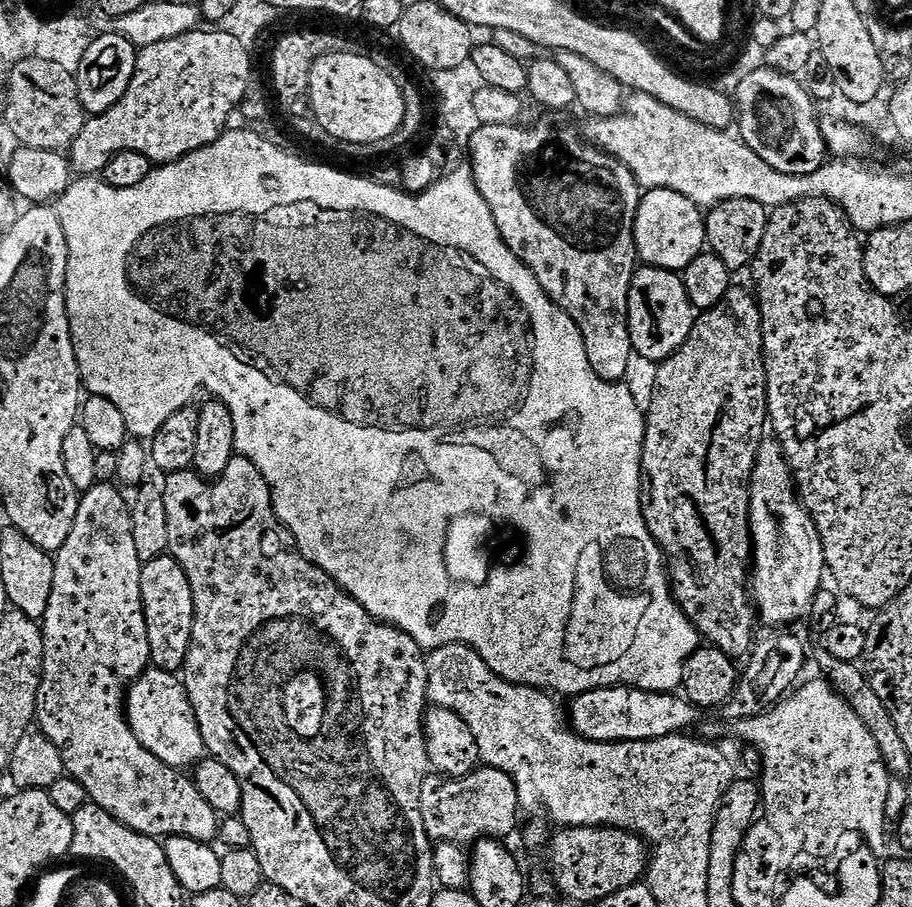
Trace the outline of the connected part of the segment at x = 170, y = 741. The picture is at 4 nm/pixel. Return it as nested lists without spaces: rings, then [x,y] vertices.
[[[152,666],[149,670],[141,671],[136,677],[134,683],[126,692],[126,715],[128,717],[128,725],[134,730],[134,734],[138,738],[138,742],[142,742],[142,746],[146,750],[150,750],[162,763],[168,760],[180,760],[180,756],[184,756],[184,752],[192,752],[192,744],[180,744],[180,736],[188,736],[188,732],[192,732],[196,727],[192,705],[188,703],[188,696],[184,693],[184,686],[179,675],[171,676],[168,672],[163,672],[163,667]]]

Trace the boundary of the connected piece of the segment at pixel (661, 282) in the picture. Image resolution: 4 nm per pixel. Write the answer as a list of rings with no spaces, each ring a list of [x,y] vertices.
[[[640,266],[640,269],[632,276],[632,285],[628,288],[628,328],[626,324],[626,336],[630,341],[633,353],[637,352],[644,360],[659,362],[667,360],[673,352],[679,350],[686,342],[686,338],[692,331],[694,325],[693,301],[684,288],[684,281],[675,271],[667,268],[654,268],[651,266]]]

